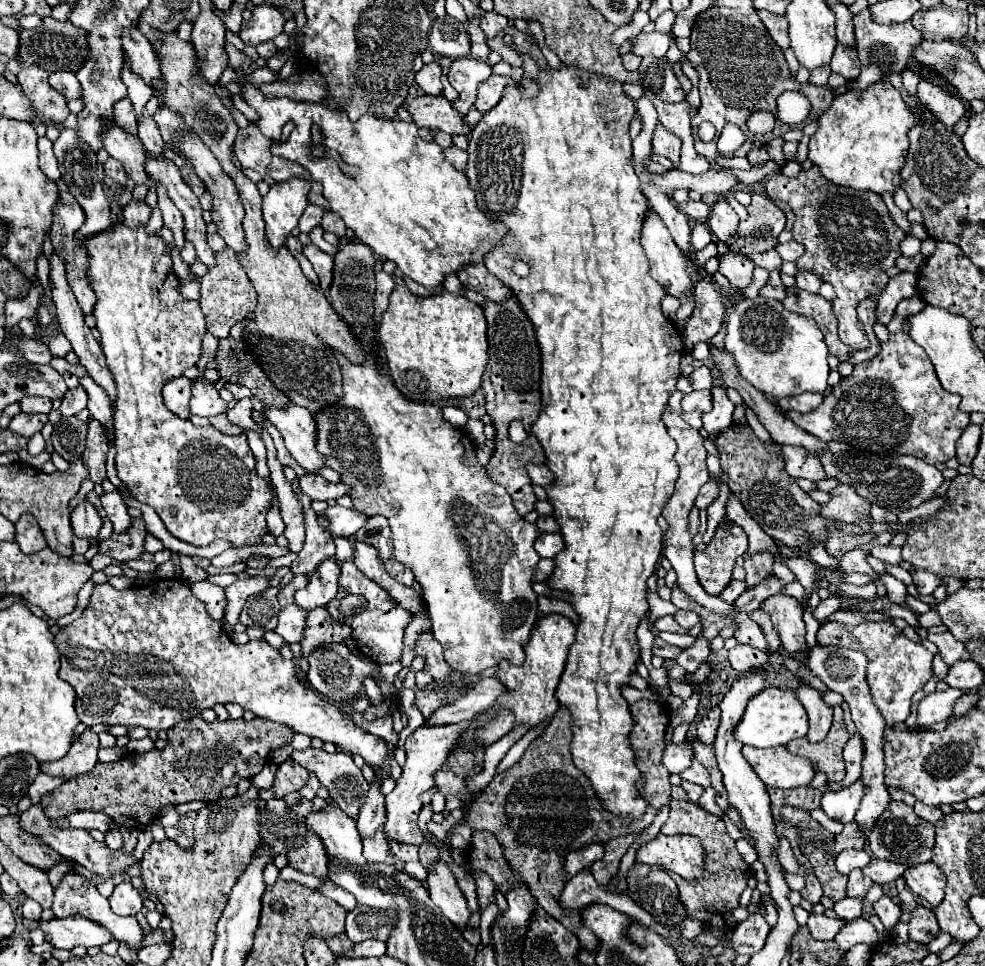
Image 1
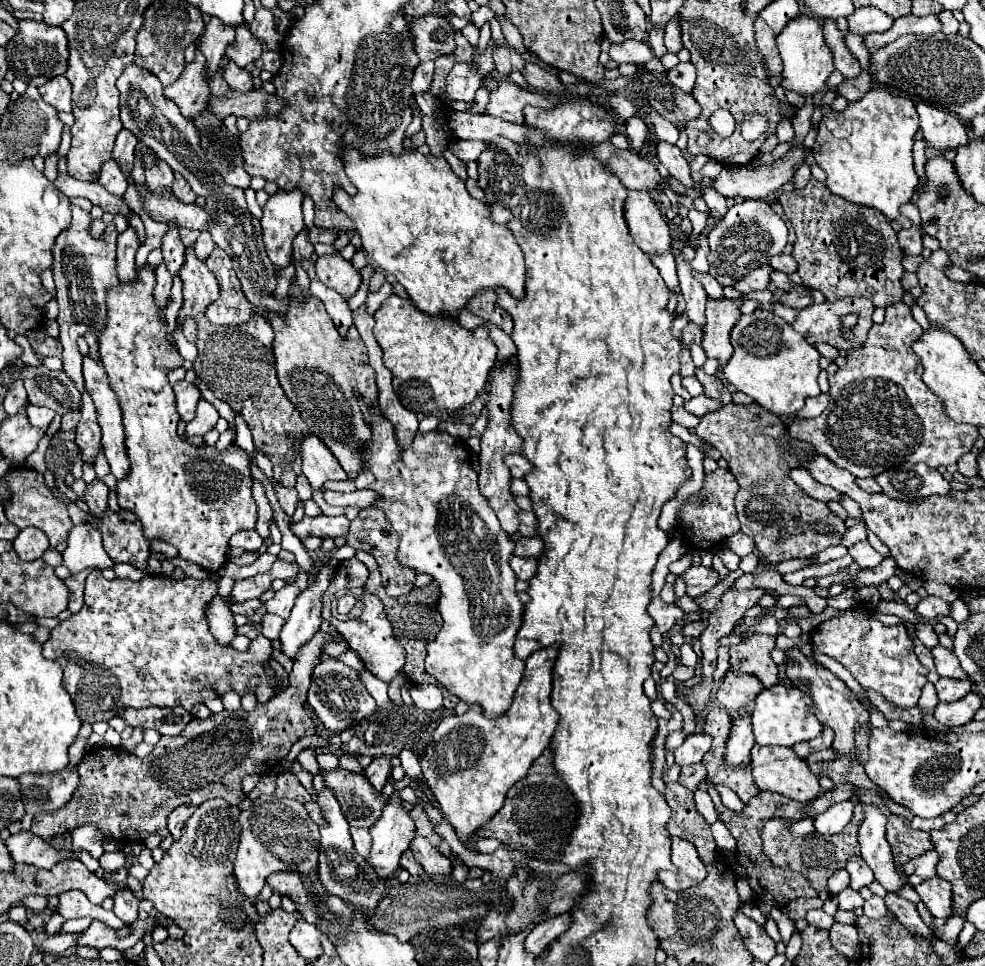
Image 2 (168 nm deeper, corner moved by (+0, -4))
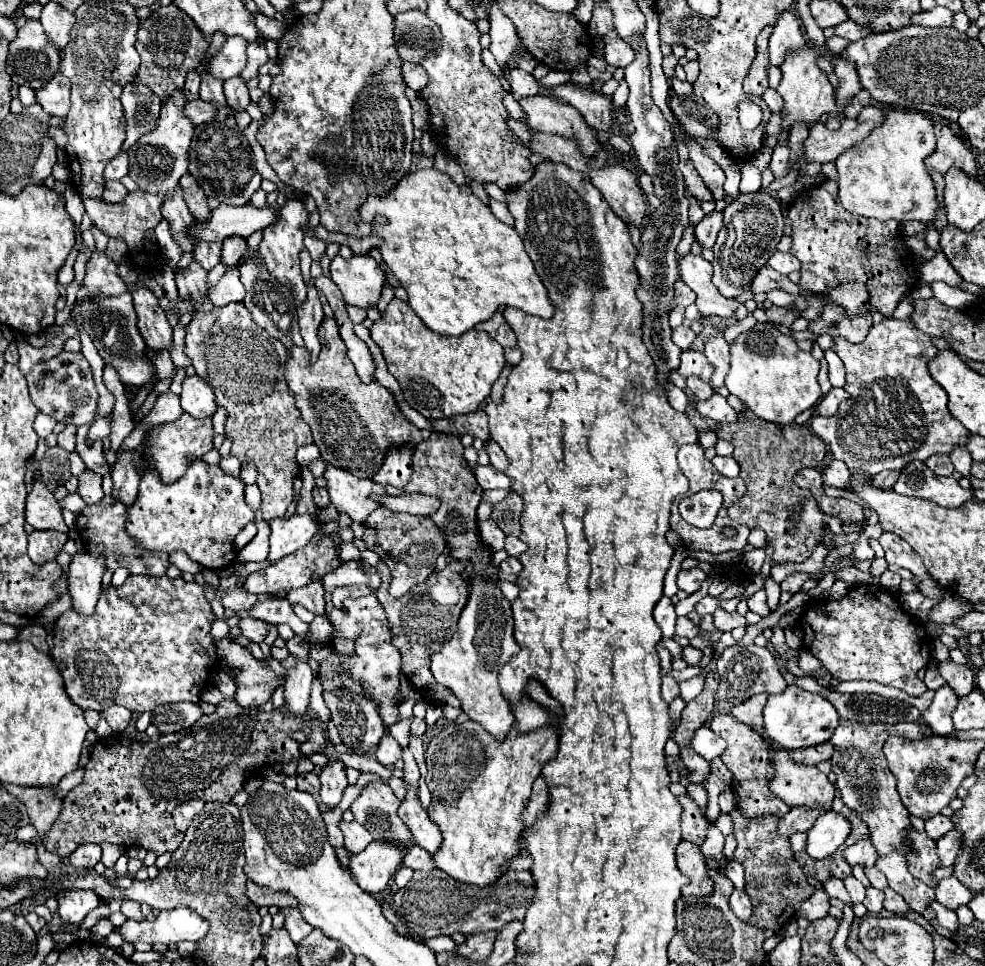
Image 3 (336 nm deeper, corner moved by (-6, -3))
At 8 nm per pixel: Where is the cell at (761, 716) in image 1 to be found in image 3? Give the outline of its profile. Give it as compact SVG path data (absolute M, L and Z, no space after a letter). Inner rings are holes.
M789 685L781 695L771 695L763 709L763 717L765 717L767 739L781 749L801 749L825 743L831 739L839 723L837 709L827 699L823 699L817 693L803 691L795 685Z

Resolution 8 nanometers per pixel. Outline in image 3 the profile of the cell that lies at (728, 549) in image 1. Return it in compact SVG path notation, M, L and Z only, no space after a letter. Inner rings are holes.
M693 567L693 569L679 569L679 575L677 575L677 587L681 589L681 591L685 591L685 593L695 593L699 587L701 587L701 583L705 581L705 573L699 569L699 567Z

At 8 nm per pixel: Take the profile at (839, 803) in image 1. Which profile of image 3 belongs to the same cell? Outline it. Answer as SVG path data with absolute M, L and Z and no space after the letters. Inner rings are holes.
M827 811L817 817L815 825L807 833L805 851L813 859L825 859L827 855L839 849L839 845L847 839L849 831L851 831L851 825L845 817L841 817L835 811Z

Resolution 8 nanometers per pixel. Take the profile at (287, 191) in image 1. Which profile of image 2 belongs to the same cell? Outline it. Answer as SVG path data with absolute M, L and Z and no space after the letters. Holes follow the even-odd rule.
M277 190L263 206L263 242L267 256L277 268L285 268L291 262L291 242L305 228L301 212L303 192Z

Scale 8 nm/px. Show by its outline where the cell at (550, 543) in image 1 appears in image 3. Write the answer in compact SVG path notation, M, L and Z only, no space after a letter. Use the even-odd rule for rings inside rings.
M507 535L507 539L505 539L505 551L507 551L509 555L519 557L525 549L527 549L527 545L525 545L519 537L515 537L515 535Z

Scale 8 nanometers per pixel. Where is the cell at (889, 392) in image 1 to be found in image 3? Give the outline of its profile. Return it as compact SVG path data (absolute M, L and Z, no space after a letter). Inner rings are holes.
M883 319L879 325L871 327L867 339L859 345L849 345L845 339L835 339L833 351L841 357L847 369L845 389L851 393L851 405L841 405L841 411L833 417L813 417L811 429L821 437L835 459L847 463L849 471L869 471L877 475L883 469L903 469L907 463L919 459L927 461L931 455L949 455L955 445L965 445L969 431L961 427L949 415L945 389L931 379L927 363L937 355L937 347L931 337L919 331L911 319Z

